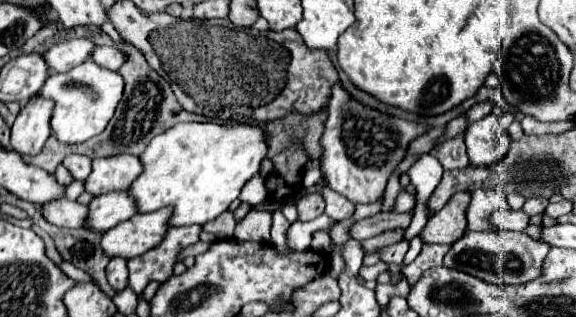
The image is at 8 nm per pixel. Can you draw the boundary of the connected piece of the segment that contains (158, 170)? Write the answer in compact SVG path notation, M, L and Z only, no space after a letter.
M178 123L166 129L162 135L156 135L146 151L140 155L144 167L142 175L134 179L128 187L128 195L134 199L138 213L158 211L162 207L172 207L168 227L184 225L204 225L216 219L228 209L228 205L240 195L246 181L250 181L260 171L260 161L266 157L266 131L256 125L234 125L224 127L216 123Z

